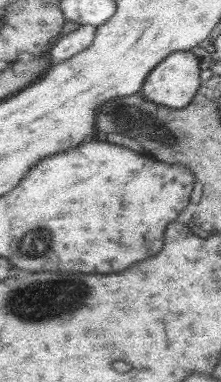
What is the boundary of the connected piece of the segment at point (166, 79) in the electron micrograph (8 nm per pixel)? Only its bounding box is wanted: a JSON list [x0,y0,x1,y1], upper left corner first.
[141,51,204,109]

